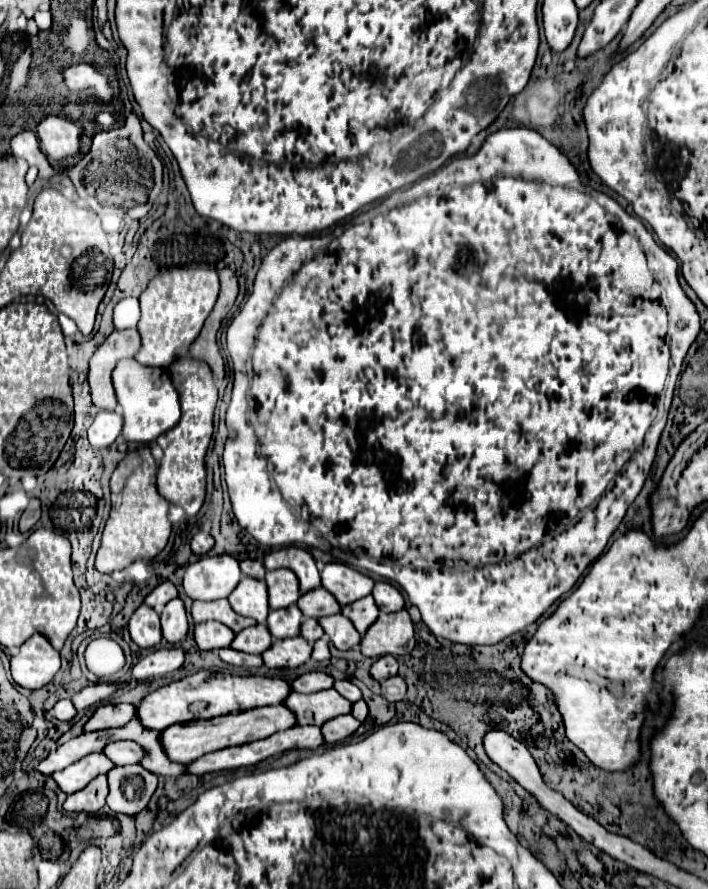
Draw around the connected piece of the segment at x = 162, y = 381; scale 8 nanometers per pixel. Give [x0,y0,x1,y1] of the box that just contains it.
[113,360,181,442]

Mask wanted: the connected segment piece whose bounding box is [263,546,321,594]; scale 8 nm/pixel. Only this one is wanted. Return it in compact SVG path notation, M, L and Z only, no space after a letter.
M287 546L287 548L273 550L263 558L263 564L267 570L289 568L299 580L301 594L321 586L321 576L319 576L319 570L315 568L313 556L299 546Z

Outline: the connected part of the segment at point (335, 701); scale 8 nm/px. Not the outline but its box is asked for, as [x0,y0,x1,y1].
[283,688,353,726]

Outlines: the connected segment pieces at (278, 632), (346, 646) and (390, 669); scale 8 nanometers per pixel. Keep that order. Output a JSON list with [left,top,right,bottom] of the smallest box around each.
[[267,604,303,638],[319,614,361,650],[369,656,397,682]]

